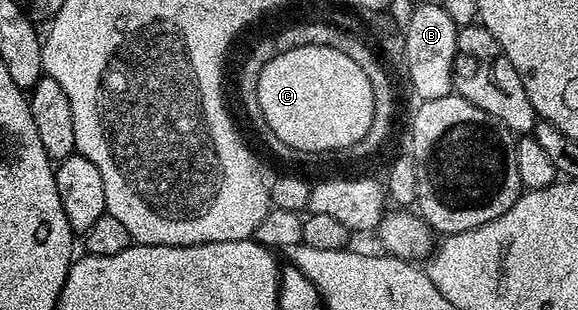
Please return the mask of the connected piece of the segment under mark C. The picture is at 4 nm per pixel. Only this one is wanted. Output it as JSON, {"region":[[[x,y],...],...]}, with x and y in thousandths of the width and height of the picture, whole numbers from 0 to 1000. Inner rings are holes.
{"region":[[[510,142],[503,152],[486,155],[483,171],[453,216],[452,235],[446,242],[445,319],[446,339],[452,345],[452,365],[458,377],[460,397],[465,400],[469,423],[474,423],[490,461],[505,477],[521,481],[529,500],[561,494],[566,481],[607,484],[633,435],[633,423],[640,413],[642,374],[647,371],[647,294],[640,281],[638,255],[633,255],[633,229],[626,229],[626,216],[619,216],[619,203],[612,203],[612,190],[606,190],[606,177],[592,177],[592,165],[585,165],[569,145]]]}

